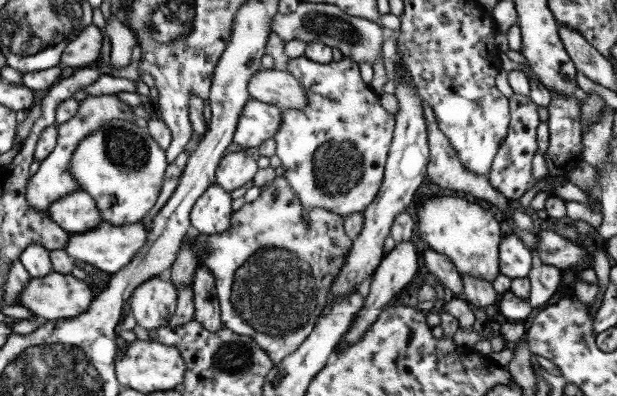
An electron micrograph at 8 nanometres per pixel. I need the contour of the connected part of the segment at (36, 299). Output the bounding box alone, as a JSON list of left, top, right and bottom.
[18,271,91,321]

